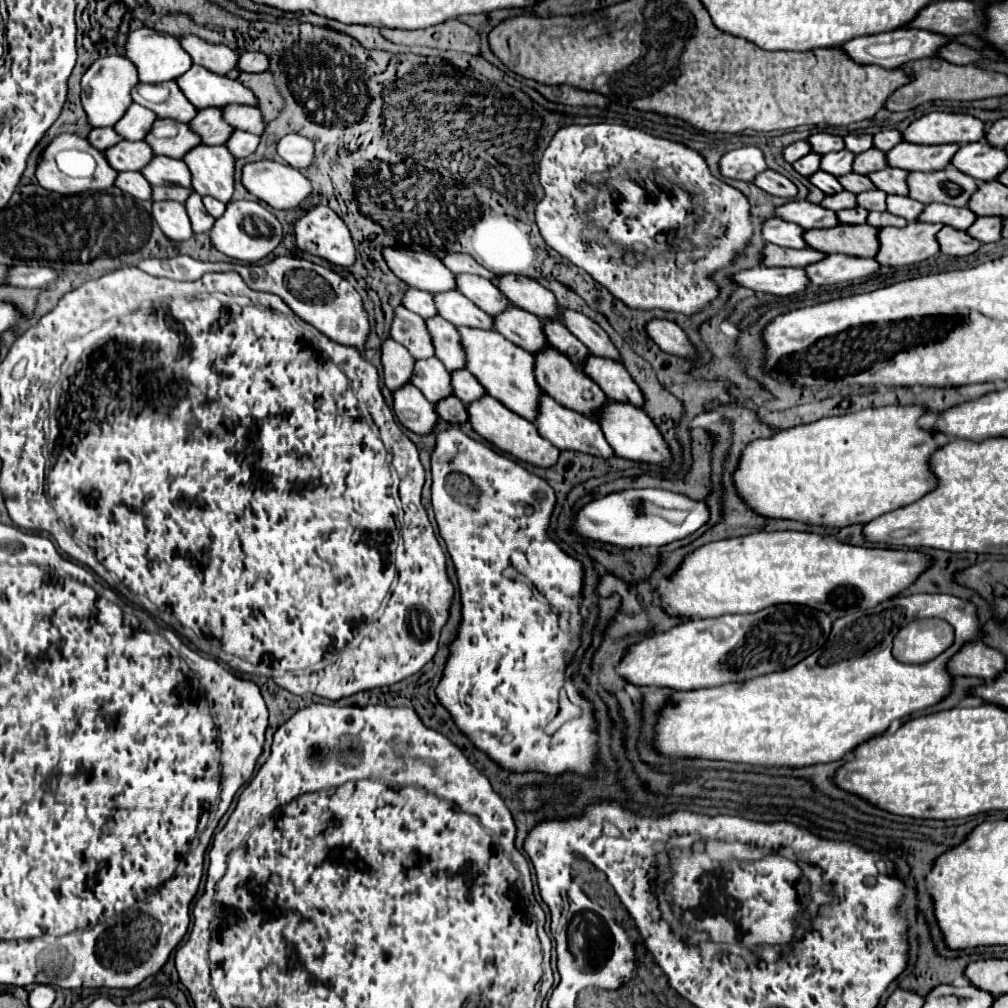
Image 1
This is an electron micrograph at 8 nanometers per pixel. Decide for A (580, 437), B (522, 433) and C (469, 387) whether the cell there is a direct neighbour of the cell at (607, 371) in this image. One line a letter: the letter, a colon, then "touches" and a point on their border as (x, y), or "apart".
A: apart
B: apart
C: apart

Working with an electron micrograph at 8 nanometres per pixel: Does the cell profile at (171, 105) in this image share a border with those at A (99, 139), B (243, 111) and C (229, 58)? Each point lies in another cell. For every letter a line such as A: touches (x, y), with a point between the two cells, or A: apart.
A: apart
B: apart
C: apart

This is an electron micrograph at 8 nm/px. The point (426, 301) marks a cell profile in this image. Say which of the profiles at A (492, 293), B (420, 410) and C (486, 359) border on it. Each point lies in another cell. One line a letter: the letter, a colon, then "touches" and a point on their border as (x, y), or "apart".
A: apart
B: apart
C: apart

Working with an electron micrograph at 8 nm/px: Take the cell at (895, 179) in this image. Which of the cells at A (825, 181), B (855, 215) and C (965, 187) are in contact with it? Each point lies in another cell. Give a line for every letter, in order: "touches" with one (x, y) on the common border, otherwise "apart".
A: apart
B: apart
C: touches (906, 184)

